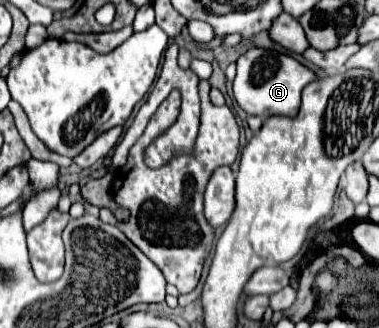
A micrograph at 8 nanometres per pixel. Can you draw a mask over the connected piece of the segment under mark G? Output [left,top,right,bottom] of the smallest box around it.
[233,49,315,115]

